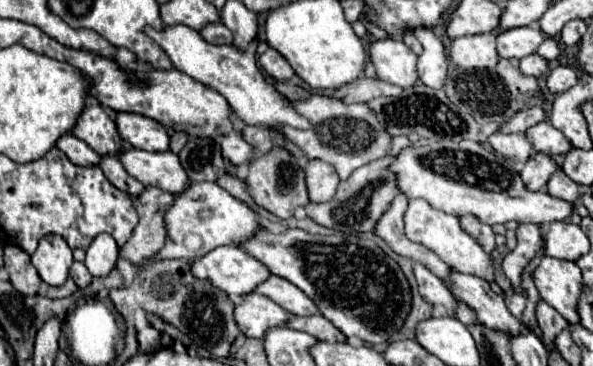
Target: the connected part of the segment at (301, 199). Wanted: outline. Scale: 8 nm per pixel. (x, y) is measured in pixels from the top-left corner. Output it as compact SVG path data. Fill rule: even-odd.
M272 147L268 153L258 155L250 161L250 173L246 177L248 189L252 199L274 213L280 219L288 219L294 215L294 209L300 205L308 205L308 191L306 191L306 181L304 181L304 171L298 165L298 159L286 151L284 147Z

